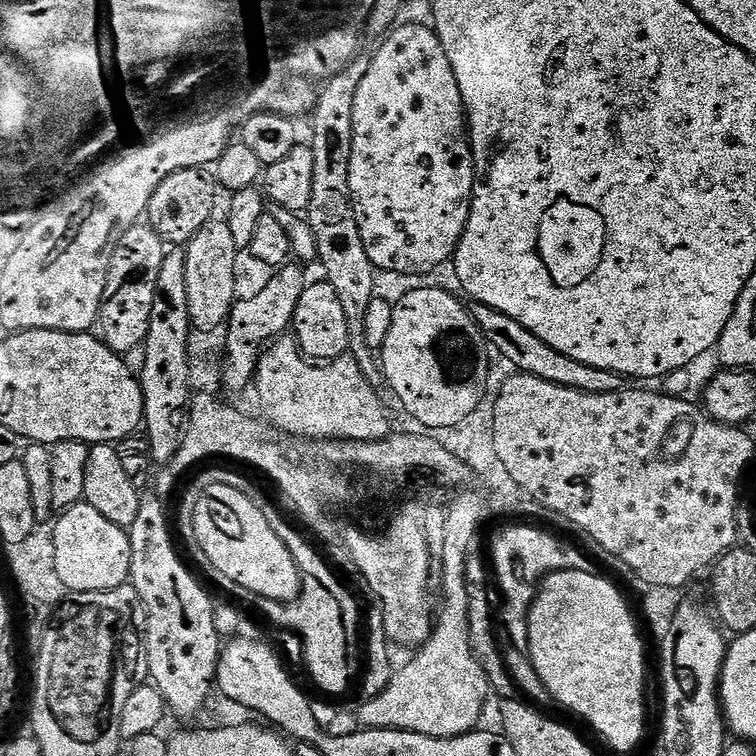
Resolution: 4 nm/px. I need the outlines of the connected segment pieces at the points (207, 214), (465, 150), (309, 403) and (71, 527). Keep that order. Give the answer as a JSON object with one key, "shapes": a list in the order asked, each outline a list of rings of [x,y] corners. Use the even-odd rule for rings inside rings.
{"shapes":[[[[183,168],[174,174],[170,174],[160,183],[158,190],[148,203],[146,213],[146,224],[157,233],[168,246],[187,246],[206,226],[208,221],[213,219],[216,208],[216,192],[218,185],[207,171],[198,168]]],[[[402,25],[392,28],[391,32],[385,38],[385,44],[378,50],[372,59],[372,65],[368,69],[366,76],[362,79],[361,85],[358,86],[358,92],[354,95],[354,112],[353,112],[353,152],[350,154],[349,160],[349,194],[352,199],[353,210],[356,212],[358,230],[361,231],[362,245],[365,247],[365,253],[369,255],[370,262],[374,268],[382,271],[398,271],[401,274],[422,275],[424,273],[435,273],[435,268],[440,268],[444,263],[451,261],[456,255],[456,247],[460,245],[462,234],[466,230],[466,222],[468,215],[472,209],[472,187],[476,185],[476,167],[472,165],[472,146],[469,137],[466,135],[466,113],[464,111],[464,103],[462,102],[462,94],[458,90],[458,82],[454,78],[454,70],[450,66],[450,58],[446,58],[446,50],[440,37],[436,36],[430,29],[424,25]]],[[[285,334],[260,353],[254,392],[260,399],[263,419],[289,438],[306,440],[389,439],[388,416],[377,389],[363,377],[349,354],[331,362],[309,362],[299,344]]],[[[83,502],[63,509],[59,516],[55,521],[56,529],[51,529],[50,535],[54,542],[57,572],[67,591],[105,592],[125,587],[130,580],[132,561],[128,532],[114,526],[110,518],[102,518],[102,514],[94,510],[94,506]]]]}

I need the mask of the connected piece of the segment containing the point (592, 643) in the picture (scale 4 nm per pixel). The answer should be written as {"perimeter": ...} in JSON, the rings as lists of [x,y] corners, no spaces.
{"perimeter":[[[555,572],[544,577],[542,587],[537,591],[536,598],[528,610],[528,650],[532,656],[532,668],[540,675],[544,688],[564,708],[569,708],[576,716],[581,716],[610,747],[616,752],[632,752],[640,744],[644,736],[644,644],[640,641],[640,632],[636,629],[636,620],[624,601],[624,596],[608,580],[590,572]]]}

